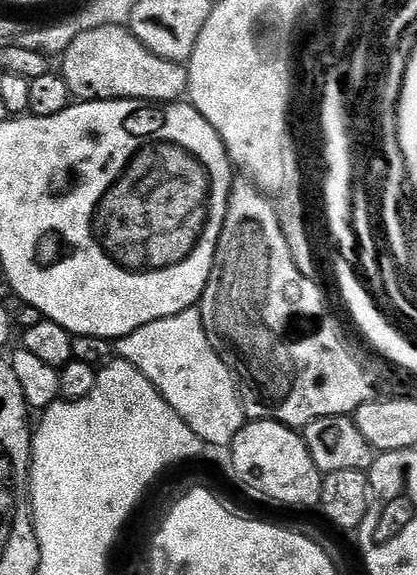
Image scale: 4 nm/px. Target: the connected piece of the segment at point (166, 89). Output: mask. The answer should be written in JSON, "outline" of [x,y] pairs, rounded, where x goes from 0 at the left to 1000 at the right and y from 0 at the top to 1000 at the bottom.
{"outline":[[[247,45],[197,56],[149,96],[149,127],[175,172],[235,177],[264,170],[319,170],[333,177],[429,177],[451,160],[451,117],[429,108],[388,104],[348,83],[307,45]]]}

